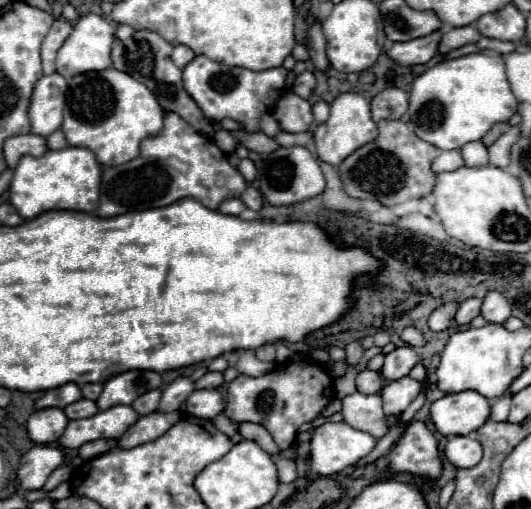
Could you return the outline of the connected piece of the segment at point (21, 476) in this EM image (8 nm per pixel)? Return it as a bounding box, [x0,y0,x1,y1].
[16,447,64,491]

